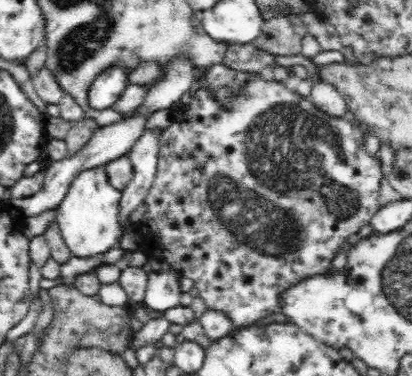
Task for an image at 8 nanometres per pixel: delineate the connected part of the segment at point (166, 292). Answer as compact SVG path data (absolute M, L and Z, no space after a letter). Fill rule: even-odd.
M173 269L171 273L150 273L145 293L145 307L155 315L179 305L181 274Z

